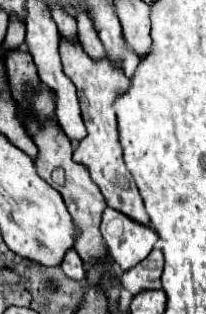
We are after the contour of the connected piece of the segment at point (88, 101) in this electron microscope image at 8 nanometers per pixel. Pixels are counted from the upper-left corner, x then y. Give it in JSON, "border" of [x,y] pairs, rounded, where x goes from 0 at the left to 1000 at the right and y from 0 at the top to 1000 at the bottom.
{"border":[[[296,118],[286,169],[296,169],[296,194],[306,194],[306,226],[345,245],[354,271],[374,277],[393,373],[403,373],[413,404],[422,404],[422,436],[403,436],[383,449],[374,475],[354,481],[354,506],[374,519],[422,525],[451,576],[490,602],[529,659],[617,678],[626,691],[646,691],[675,710],[723,717],[723,691],[694,666],[694,640],[684,640],[684,621],[665,608],[655,570],[607,538],[587,462],[568,443],[568,385],[558,385],[558,354],[549,354],[549,315],[558,315],[558,283],[617,283],[617,258],[626,258],[617,239],[519,175],[500,188],[432,182],[374,118],[364,124]]]}

